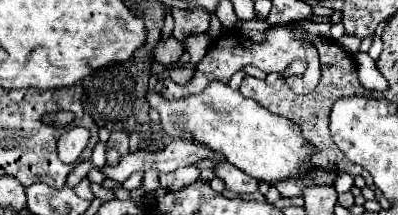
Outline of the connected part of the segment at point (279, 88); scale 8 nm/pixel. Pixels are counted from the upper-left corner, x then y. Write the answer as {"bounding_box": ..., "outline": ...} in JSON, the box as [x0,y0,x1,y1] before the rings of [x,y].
{"bounding_box":[239,23,369,175],"outline":[[[293,23],[293,27],[297,31],[301,31],[301,33],[305,33],[309,39],[313,39],[313,43],[317,43],[319,59],[321,59],[321,81],[319,81],[319,85],[311,93],[307,93],[307,95],[295,95],[283,81],[267,85],[263,79],[245,77],[239,91],[241,91],[243,97],[255,99],[259,105],[267,107],[271,113],[283,115],[283,117],[291,119],[293,123],[297,123],[301,127],[301,133],[307,139],[307,143],[311,143],[315,147],[315,153],[309,159],[311,167],[323,169],[323,171],[333,171],[333,173],[345,171],[349,175],[363,175],[363,169],[359,169],[355,163],[349,161],[343,155],[343,151],[339,151],[339,147],[335,147],[335,143],[333,143],[333,139],[329,135],[329,111],[331,111],[331,105],[337,99],[341,99],[341,97],[369,95],[369,91],[365,91],[365,87],[359,83],[357,65],[353,61],[353,55],[349,55],[347,51],[343,51],[333,39],[321,39],[321,37],[315,37],[315,35],[307,33],[305,27],[301,27],[299,23]]]}

